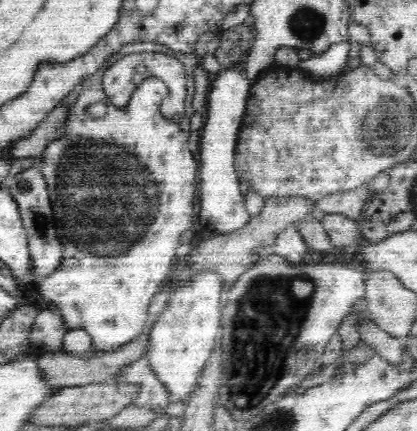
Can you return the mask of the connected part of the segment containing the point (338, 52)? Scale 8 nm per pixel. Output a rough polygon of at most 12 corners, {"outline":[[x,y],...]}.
{"outline":[[348,42],[302,60],[312,81],[336,77],[346,65]]}

